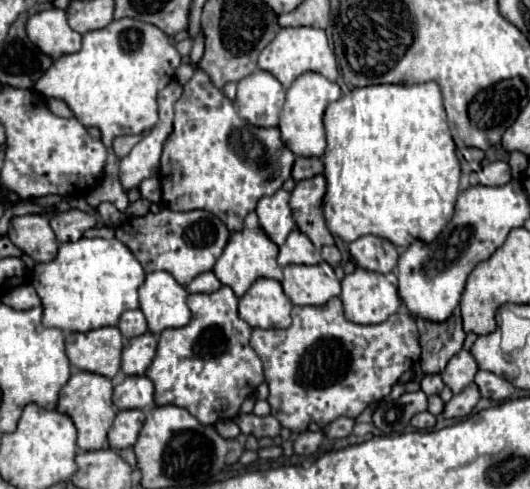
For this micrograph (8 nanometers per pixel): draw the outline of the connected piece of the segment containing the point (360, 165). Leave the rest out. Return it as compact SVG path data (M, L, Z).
M436 82L354 88L328 106L324 128L328 140L324 152L324 176L328 182L324 218L334 236L352 242L360 236L374 234L390 240L398 248L408 248L416 238L428 244L442 232L454 214L460 186L460 162L456 158L456 146L450 136L442 94Z

